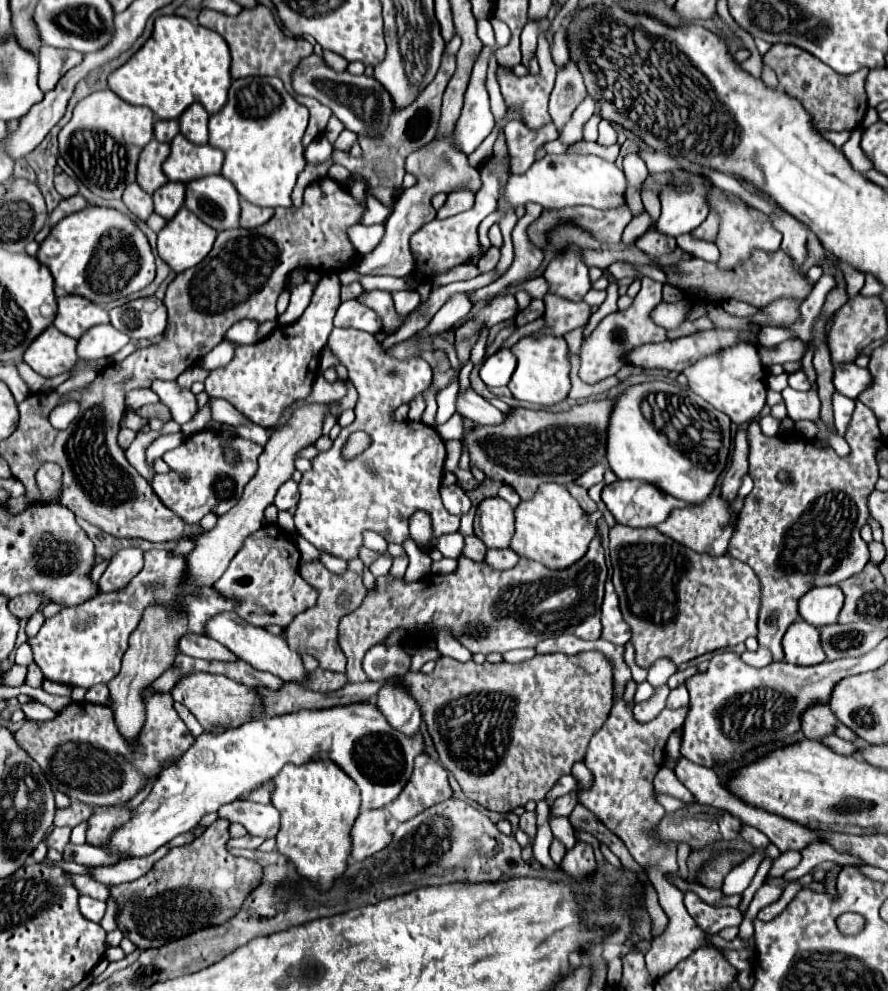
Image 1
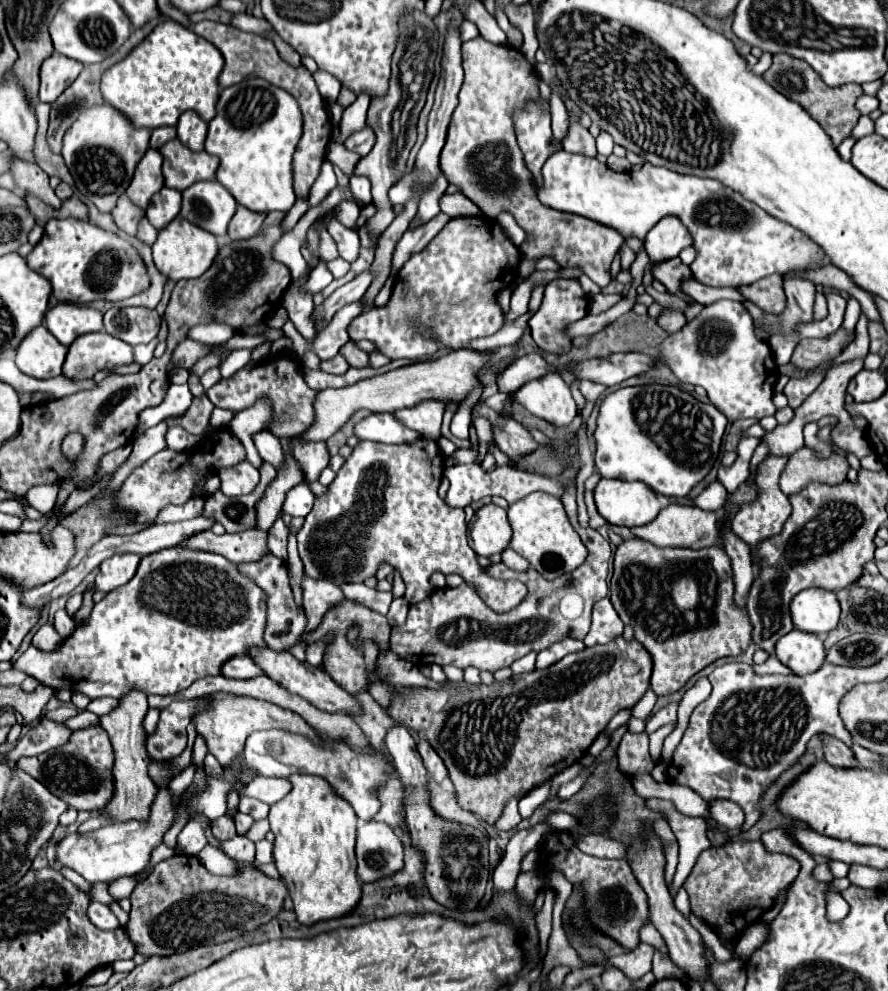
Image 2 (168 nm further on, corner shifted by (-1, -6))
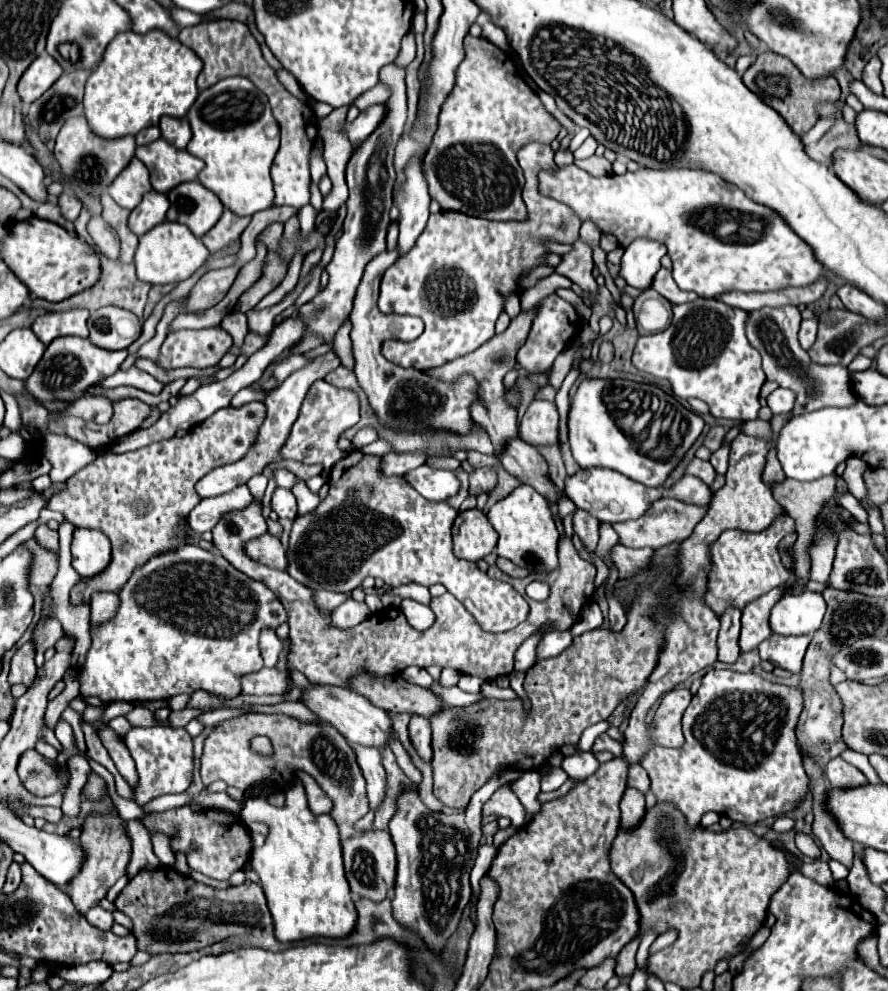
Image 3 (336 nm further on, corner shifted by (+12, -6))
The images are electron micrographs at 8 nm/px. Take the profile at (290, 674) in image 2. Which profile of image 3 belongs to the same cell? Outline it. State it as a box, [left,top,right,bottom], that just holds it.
[302,684,394,750]

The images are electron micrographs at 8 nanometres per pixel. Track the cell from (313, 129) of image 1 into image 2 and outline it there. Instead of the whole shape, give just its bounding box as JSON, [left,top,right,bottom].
[193,20,333,196]

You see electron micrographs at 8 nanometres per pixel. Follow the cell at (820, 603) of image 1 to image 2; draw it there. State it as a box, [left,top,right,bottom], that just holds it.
[791,588,839,634]

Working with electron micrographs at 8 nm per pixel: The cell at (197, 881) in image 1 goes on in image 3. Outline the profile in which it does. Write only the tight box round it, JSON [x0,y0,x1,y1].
[114,866,272,956]

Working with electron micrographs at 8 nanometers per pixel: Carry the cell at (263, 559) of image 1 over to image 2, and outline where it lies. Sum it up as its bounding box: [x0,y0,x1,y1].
[237,552,307,650]

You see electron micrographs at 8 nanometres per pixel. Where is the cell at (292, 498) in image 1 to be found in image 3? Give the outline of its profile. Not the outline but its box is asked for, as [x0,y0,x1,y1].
[272,488,296,518]

